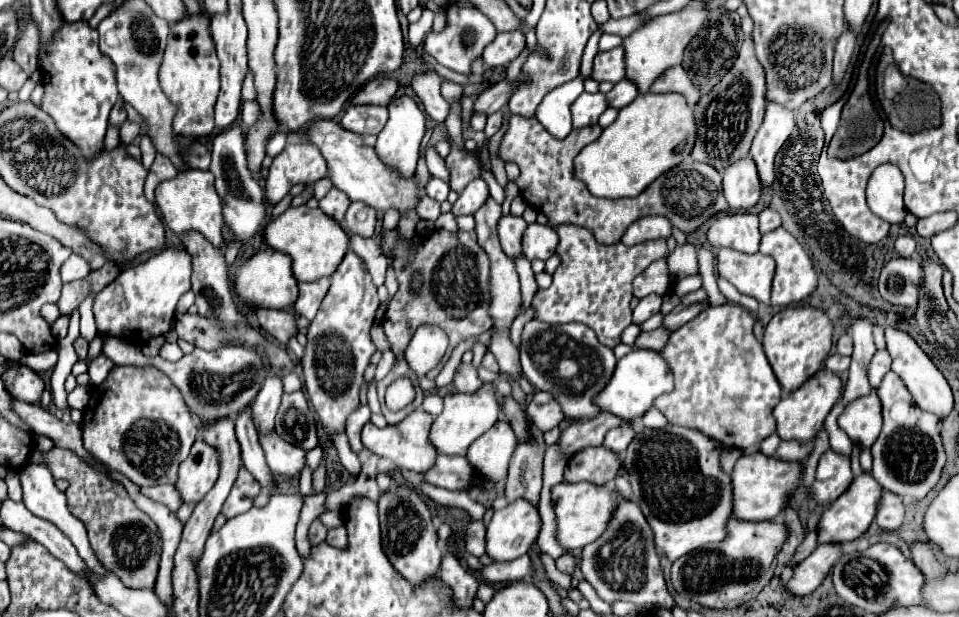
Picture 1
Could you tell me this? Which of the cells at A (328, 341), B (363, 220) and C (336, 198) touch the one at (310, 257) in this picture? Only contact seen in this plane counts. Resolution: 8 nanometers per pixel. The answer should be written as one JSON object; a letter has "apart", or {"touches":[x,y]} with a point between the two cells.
{"A":{"touches":[340,263]},"B":{"touches":[344,228]},"C":{"touches":[329,215]}}

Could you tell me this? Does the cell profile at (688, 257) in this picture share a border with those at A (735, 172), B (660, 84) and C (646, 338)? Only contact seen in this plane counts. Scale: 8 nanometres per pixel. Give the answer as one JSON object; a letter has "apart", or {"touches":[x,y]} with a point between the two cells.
{"A":"apart","B":"apart","C":"apart"}

